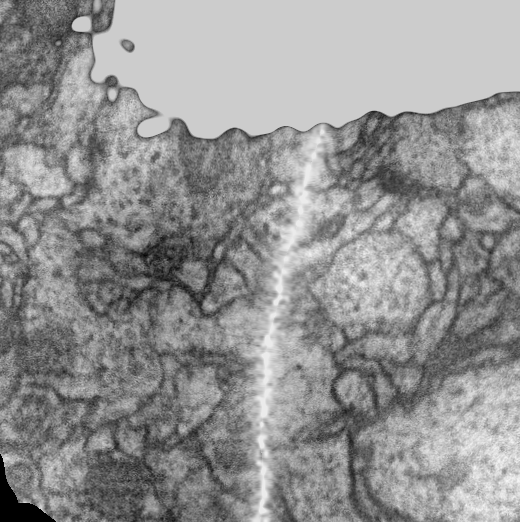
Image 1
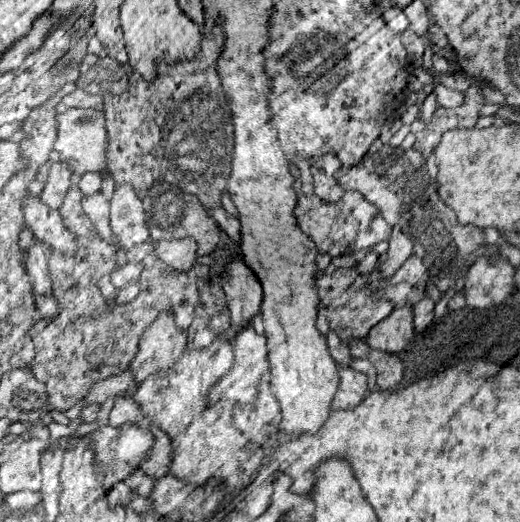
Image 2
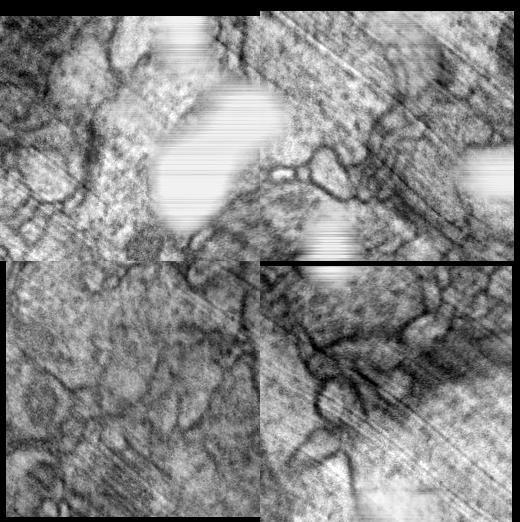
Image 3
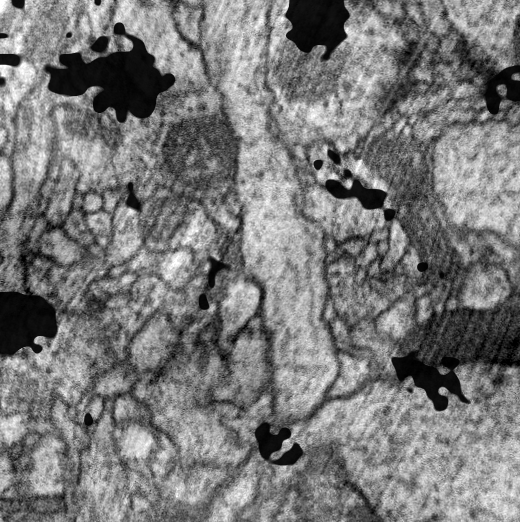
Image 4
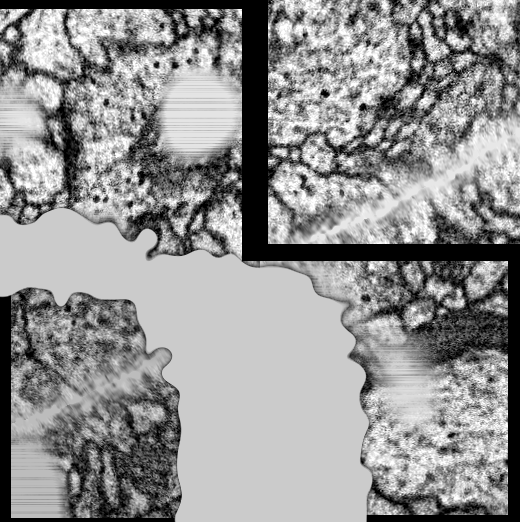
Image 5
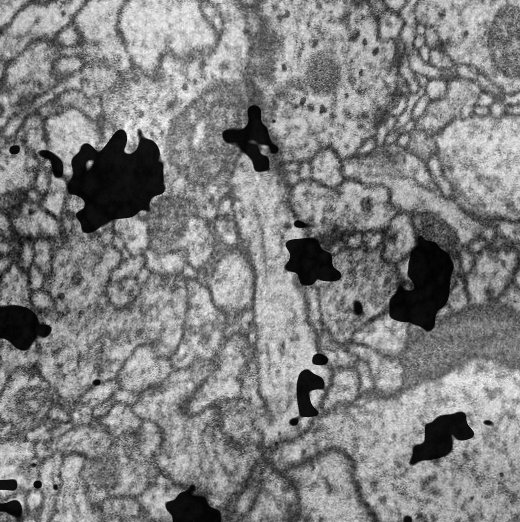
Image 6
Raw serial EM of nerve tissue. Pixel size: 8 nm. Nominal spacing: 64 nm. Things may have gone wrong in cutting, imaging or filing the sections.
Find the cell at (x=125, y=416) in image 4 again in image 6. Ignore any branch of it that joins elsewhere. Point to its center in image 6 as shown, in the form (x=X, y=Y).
(x=120, y=420)

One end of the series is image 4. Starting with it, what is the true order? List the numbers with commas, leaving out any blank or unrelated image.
4, 2, 6, 5, 3, 1

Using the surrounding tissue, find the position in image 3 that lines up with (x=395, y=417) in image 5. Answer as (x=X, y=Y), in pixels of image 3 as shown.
(x=386, y=448)

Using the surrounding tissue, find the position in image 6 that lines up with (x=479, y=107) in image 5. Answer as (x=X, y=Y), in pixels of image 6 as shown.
(x=459, y=112)

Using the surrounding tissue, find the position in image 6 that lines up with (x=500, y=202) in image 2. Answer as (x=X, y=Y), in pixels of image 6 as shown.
(x=505, y=196)

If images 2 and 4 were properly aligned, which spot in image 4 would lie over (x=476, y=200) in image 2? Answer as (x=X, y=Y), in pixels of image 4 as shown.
(x=470, y=201)

